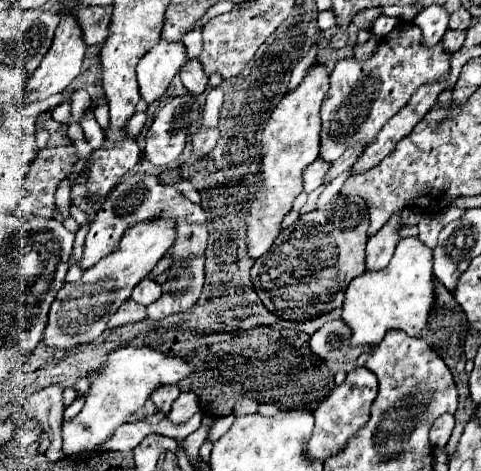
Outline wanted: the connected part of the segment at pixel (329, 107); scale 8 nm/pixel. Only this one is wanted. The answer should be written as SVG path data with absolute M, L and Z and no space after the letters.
M400 22L378 42L378 50L366 62L354 58L336 62L330 74L330 90L320 110L320 160L332 162L360 140L370 144L380 128L406 106L416 88L442 78L450 70L452 56L446 54L440 44L434 48L422 46L420 36L422 32L414 22Z

